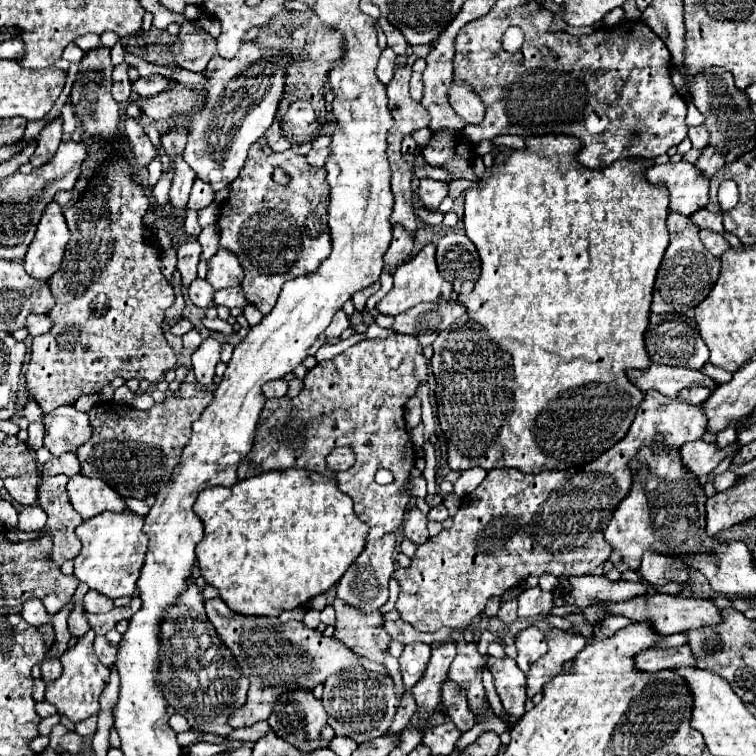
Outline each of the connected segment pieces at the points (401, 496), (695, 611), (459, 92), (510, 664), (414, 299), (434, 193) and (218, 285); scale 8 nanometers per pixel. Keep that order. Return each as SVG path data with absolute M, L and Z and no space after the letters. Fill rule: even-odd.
M390 335L378 341L360 341L348 347L344 353L336 355L330 361L320 361L314 369L310 369L304 377L302 391L292 397L268 399L264 405L264 413L260 417L260 425L256 429L256 439L252 451L238 465L238 477L248 479L252 475L260 475L272 469L306 469L316 471L324 477L330 477L326 469L326 455L336 447L350 447L356 453L356 463L342 473L334 473L334 479L340 485L340 491L354 499L354 513L368 525L368 541L376 541L386 533L394 533L402 527L408 503L410 489L408 477L416 461L414 443L406 431L404 421L404 405L414 395L420 381L428 377L428 361L422 355L422 345L412 335ZM378 469L390 469L394 473L394 481L390 485L378 485L374 481L374 473Z
M640 595L630 601L622 603L608 603L610 615L624 615L630 621L650 621L654 629L660 635L672 635L672 633L682 633L690 629L700 629L706 625L718 625L722 619L720 609L712 599L698 599L698 597L684 597L684 595Z
M452 85L448 93L452 109L466 121L466 123L480 123L484 121L484 103L474 93L470 85Z
M486 655L486 665L494 677L494 685L502 699L504 711L508 715L522 717L526 701L526 675L518 669L516 661L510 657L500 659Z
M426 245L416 257L412 257L410 261L402 263L400 267L394 269L392 277L394 277L394 287L386 293L386 297L382 297L382 301L376 305L376 309L384 315L392 315L396 317L398 313L418 305L418 303L446 303L450 301L450 295L452 295L452 285L448 281L444 281L444 277L440 277L438 273L438 267L436 267L436 259L434 259L434 253L436 253L436 245Z
M420 179L418 195L420 195L420 199L422 199L424 209L436 211L438 205L440 205L440 201L448 195L448 183L434 181L434 179Z
M218 247L216 255L212 259L208 259L206 281L214 289L222 289L222 287L240 285L242 279L244 279L244 269L240 269L238 257L232 255L232 253L228 253L228 249Z

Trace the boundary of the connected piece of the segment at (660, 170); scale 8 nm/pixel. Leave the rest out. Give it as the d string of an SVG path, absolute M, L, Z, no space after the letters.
M664 163L646 169L646 179L666 185L670 193L670 211L692 215L708 203L708 179L690 163Z

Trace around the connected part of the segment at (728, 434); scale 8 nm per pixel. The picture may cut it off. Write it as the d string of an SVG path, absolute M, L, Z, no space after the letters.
M732 423L730 427L726 427L718 437L716 437L716 445L720 447L728 447L728 443L734 443L736 441L736 429L734 429L736 423Z

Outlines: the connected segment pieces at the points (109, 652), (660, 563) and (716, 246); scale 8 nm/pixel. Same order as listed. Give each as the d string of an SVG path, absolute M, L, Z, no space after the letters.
M104 637L94 639L94 651L104 665L112 665L116 659L116 645L110 645Z
M648 551L642 557L640 575L648 585L654 585L654 587L670 581L682 583L682 581L688 581L688 565L682 559Z
M702 229L702 231L700 231L700 241L702 241L704 247L706 247L710 253L714 253L716 257L722 257L722 253L726 253L726 251L730 249L730 243L728 243L722 235L712 233L712 231L708 231L708 229Z

